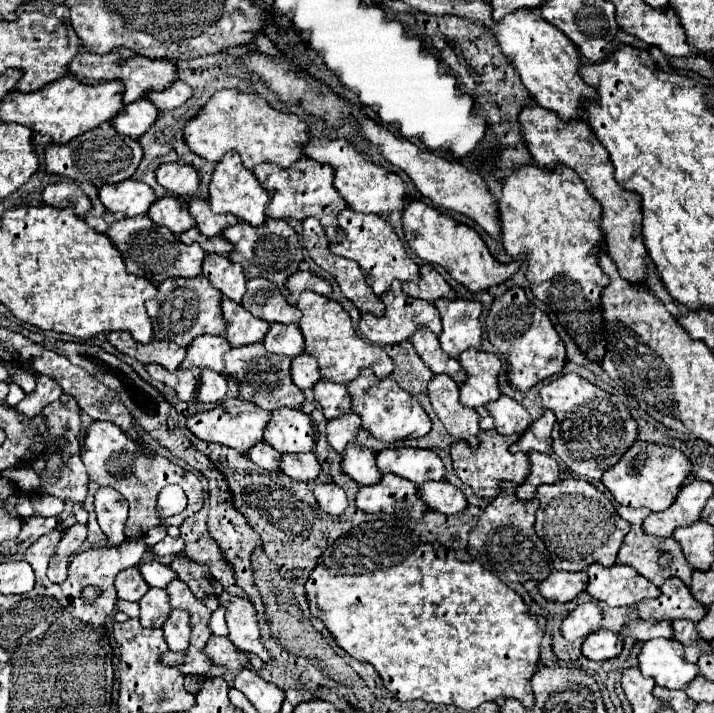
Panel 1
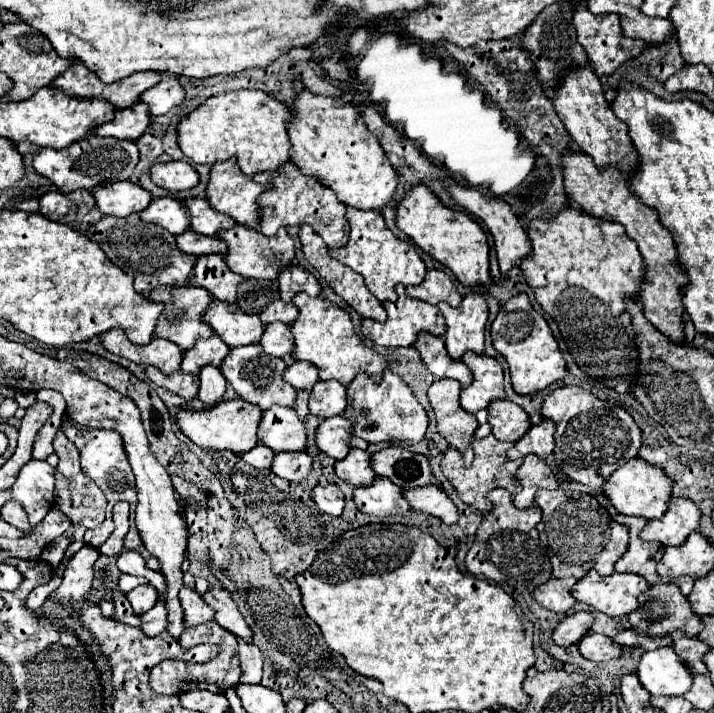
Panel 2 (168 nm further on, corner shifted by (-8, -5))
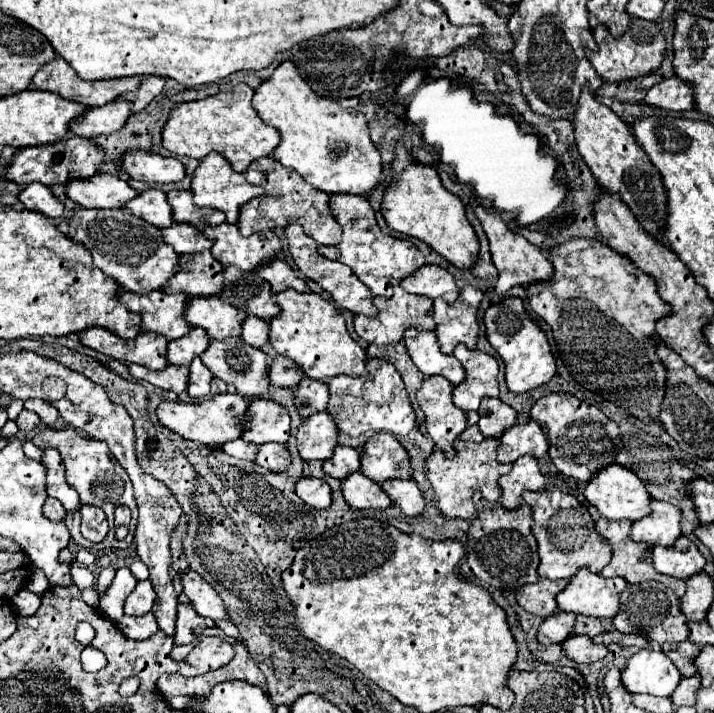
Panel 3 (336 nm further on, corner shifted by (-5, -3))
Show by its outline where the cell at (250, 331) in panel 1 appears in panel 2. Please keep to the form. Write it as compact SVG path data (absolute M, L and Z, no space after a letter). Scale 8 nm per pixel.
M212 301L204 313L204 321L222 337L230 347L242 347L250 343L260 343L264 327L260 317L252 317L238 309L238 305L226 301Z

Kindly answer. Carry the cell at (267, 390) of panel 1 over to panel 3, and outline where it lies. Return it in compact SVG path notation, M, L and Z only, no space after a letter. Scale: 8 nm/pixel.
M229 337L221 341L211 341L205 353L201 355L205 367L225 383L231 383L239 395L243 397L265 397L269 391L269 367L273 359L263 353L261 349L255 349L247 345L241 337Z

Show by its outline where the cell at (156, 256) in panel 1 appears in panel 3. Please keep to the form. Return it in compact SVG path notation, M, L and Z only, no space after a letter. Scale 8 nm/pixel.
M79 209L69 221L69 239L85 245L93 255L95 267L99 267L107 277L115 279L117 285L133 293L149 293L165 285L177 271L179 255L163 241L161 229L133 217L129 211L97 211Z

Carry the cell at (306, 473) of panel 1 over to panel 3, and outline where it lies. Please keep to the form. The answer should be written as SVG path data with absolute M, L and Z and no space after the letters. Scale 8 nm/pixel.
M265 443L259 447L255 463L269 471L283 471L289 465L289 451L279 443Z

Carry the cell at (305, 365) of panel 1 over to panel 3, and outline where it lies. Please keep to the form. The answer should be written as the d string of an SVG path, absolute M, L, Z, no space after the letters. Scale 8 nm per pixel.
M275 355L273 359L273 367L269 367L269 381L275 387L297 387L297 383L303 379L303 371L301 367L297 367L297 363L293 363L291 359L285 359L281 355Z

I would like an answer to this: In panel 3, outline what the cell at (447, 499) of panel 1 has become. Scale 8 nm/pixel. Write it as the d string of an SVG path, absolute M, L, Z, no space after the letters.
M391 479L385 481L381 489L405 515L419 515L425 507L425 499L413 479Z

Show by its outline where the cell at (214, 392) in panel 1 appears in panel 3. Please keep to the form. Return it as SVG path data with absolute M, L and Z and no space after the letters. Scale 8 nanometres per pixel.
M195 357L193 363L189 365L189 385L187 393L191 397L205 397L209 395L209 385L211 385L211 371L203 365L201 357Z

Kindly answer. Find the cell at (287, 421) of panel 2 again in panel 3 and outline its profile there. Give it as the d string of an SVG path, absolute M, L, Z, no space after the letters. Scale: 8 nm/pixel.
M253 399L243 419L243 441L263 443L287 443L289 439L289 415L287 409L271 399Z

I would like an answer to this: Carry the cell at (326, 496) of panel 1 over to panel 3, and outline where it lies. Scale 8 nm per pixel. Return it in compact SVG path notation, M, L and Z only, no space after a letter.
M301 477L295 483L295 491L307 505L311 505L315 509L325 509L331 505L331 489L323 479Z

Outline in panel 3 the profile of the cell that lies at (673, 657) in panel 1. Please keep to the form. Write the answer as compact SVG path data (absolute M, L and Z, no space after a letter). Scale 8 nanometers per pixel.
M641 649L631 655L621 671L621 685L629 693L647 693L655 697L669 697L681 675L663 651Z

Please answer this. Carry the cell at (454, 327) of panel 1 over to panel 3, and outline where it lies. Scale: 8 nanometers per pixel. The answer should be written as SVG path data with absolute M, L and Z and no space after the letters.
M465 285L455 303L447 305L443 299L433 303L433 317L437 323L439 347L445 355L451 355L457 343L465 343L469 349L477 347L477 309L483 299L483 291L473 285Z

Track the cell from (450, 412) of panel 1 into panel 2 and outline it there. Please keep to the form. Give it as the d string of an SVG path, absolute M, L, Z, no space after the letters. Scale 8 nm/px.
M440 379L428 389L428 399L436 413L440 435L446 437L450 447L466 453L474 439L474 431L478 429L478 421L460 407L460 393L462 387L456 381Z

